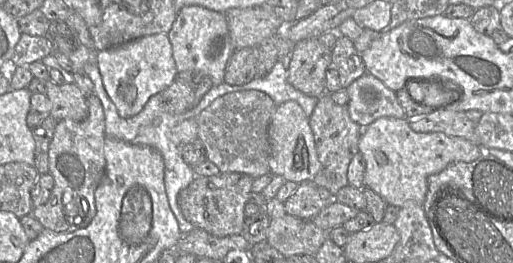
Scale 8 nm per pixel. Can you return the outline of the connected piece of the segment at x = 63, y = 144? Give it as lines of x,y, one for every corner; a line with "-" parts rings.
97,95
87,97
89,115
86,120
77,122
62,119
57,123
49,145
49,173
54,178
54,187
48,201
34,207
29,215
35,217
44,228
54,232
74,232
87,227
96,215
95,190
105,174
106,159
104,155
105,115
103,106

